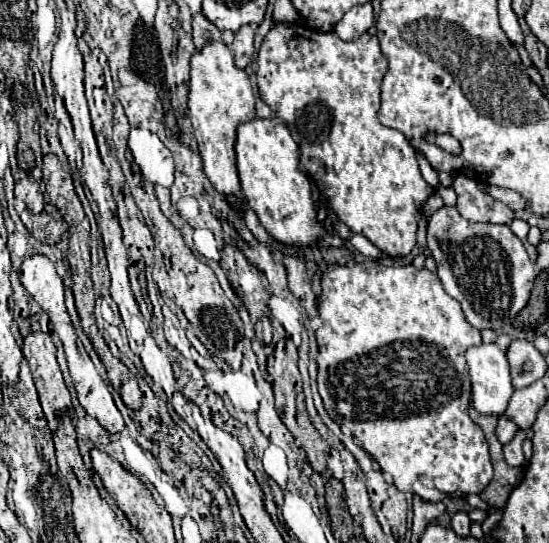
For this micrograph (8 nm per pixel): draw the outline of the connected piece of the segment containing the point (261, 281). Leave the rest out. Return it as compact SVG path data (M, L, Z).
M225 245L221 251L223 267L227 271L227 279L243 305L247 307L251 321L255 325L257 339L265 345L271 343L271 323L269 323L269 293L265 287L265 277L259 269L255 269L245 255L231 245Z

